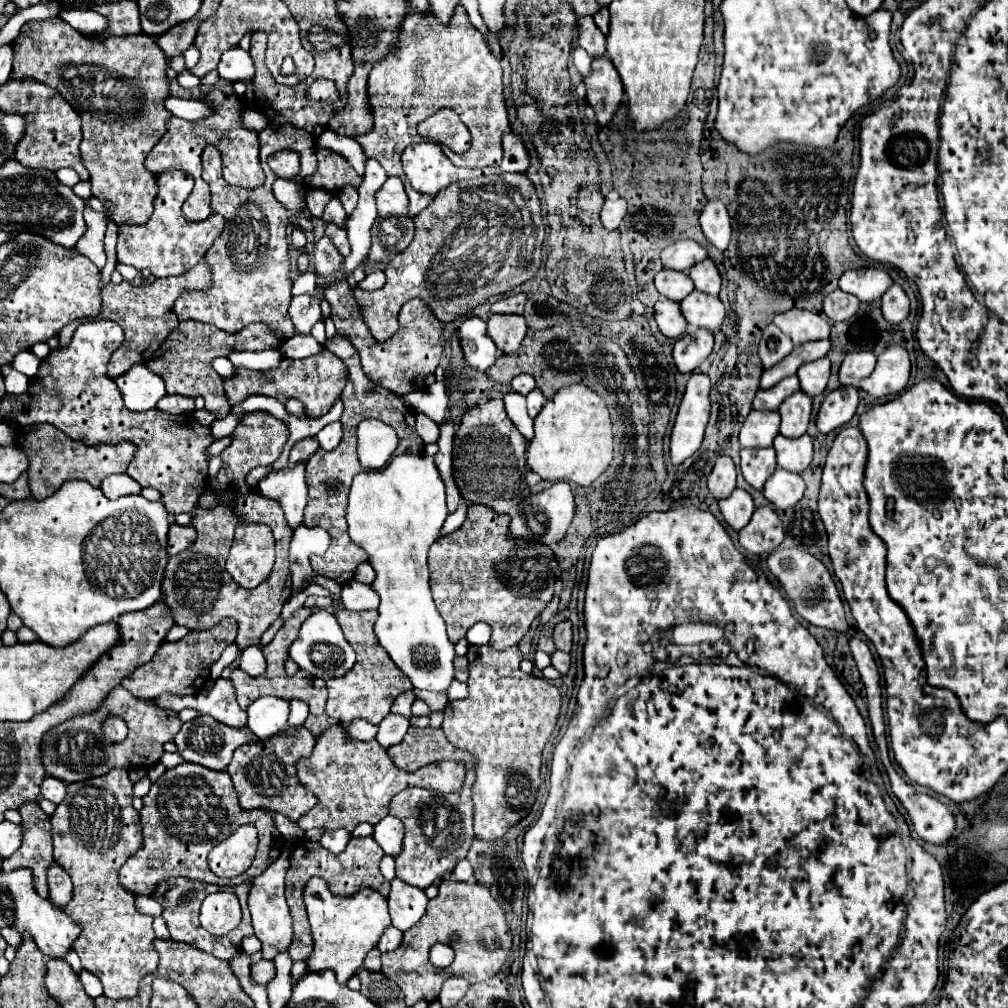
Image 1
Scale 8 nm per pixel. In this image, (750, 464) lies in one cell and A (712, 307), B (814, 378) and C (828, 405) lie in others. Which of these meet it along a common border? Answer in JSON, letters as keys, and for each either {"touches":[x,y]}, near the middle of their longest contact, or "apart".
{"A":"apart","B":"apart","C":"apart"}

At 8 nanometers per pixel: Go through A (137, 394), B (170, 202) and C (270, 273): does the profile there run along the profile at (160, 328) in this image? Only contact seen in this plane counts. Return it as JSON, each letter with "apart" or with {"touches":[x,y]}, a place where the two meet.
{"A":{"touches":[129,369]},"B":{"touches":[182,272]},"C":{"touches":[193,289]}}

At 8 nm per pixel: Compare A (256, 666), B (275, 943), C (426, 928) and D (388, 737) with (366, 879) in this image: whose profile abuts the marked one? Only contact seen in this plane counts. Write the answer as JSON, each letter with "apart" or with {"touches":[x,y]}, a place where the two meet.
{"A":"apart","B":{"touches":[286,900]},"C":"apart","D":"apart"}

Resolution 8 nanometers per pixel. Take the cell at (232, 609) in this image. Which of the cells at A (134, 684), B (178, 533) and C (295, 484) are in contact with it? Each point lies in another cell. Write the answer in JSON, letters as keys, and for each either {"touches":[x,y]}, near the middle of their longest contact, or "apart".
{"A":{"touches":[218,622]},"B":{"touches":[190,544]},"C":{"touches":[279,506]}}

